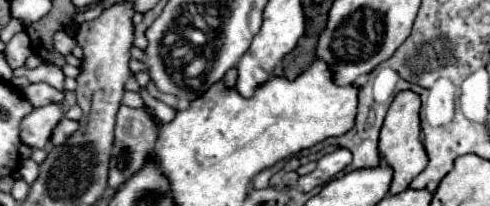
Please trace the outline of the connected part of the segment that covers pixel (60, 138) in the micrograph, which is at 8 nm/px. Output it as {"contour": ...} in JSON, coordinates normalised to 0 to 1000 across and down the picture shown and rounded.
{"contour":[[[127,578],[127,587],[110,617],[110,636],[106,636],[106,655],[102,655],[102,694],[106,694],[106,704],[127,704],[155,626],[159,626],[159,587]]]}

